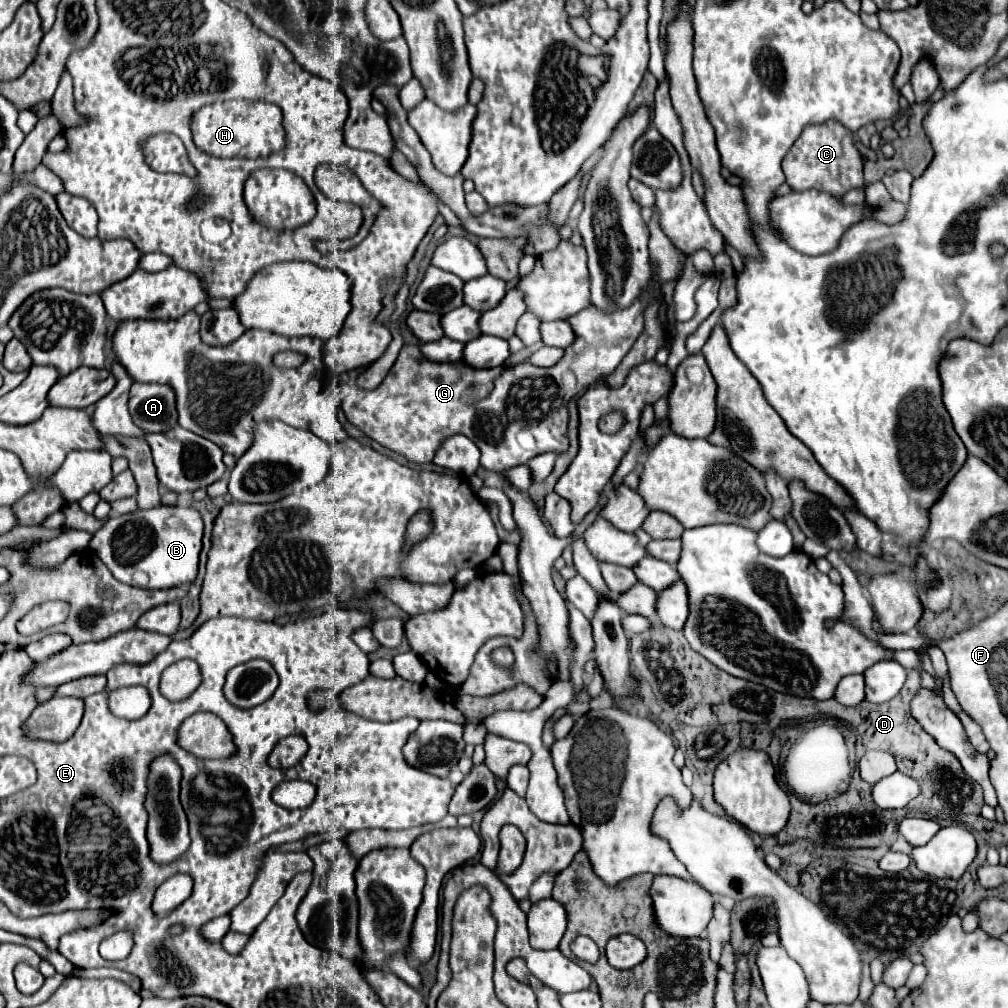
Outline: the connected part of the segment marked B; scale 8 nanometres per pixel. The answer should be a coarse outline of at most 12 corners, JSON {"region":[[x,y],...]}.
{"region":[[183,506],[111,516],[89,546],[119,582],[195,580],[203,520]]}

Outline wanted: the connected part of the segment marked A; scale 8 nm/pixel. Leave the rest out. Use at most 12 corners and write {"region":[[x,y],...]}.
{"region":[[135,382],[129,412],[145,432],[179,424],[167,384]]}

